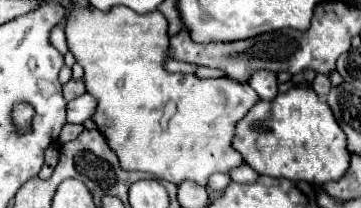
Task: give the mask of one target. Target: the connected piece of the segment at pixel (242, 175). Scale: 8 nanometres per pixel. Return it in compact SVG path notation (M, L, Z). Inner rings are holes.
M241 165L241 167L237 167L237 169L233 169L231 173L231 179L235 181L235 183L257 183L259 181L259 173L255 173L249 165Z

